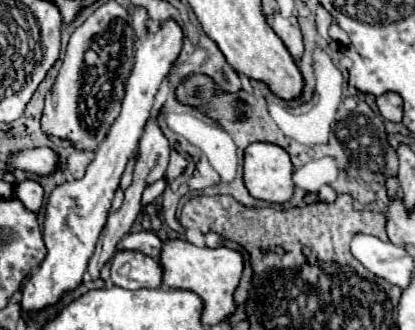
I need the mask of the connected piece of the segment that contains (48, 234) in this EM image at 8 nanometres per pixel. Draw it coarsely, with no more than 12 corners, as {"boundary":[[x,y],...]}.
{"boundary":[[183,30],[137,46],[121,112],[81,180],[47,204],[23,312],[81,284]]}

